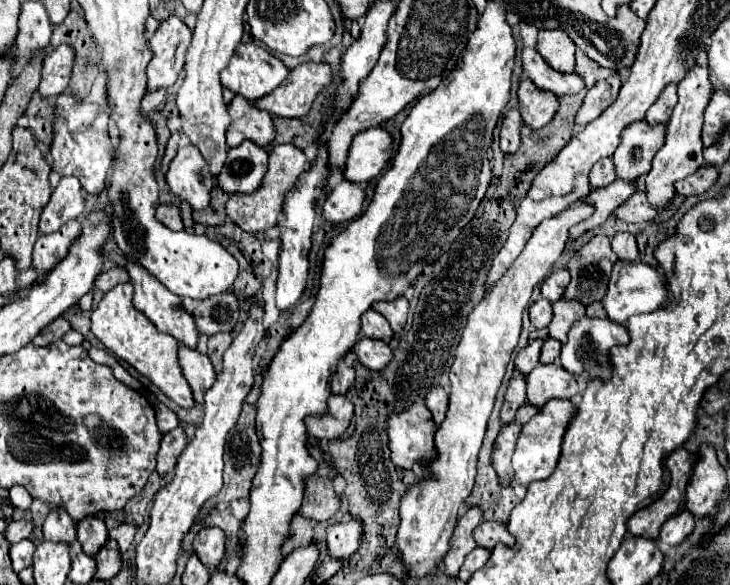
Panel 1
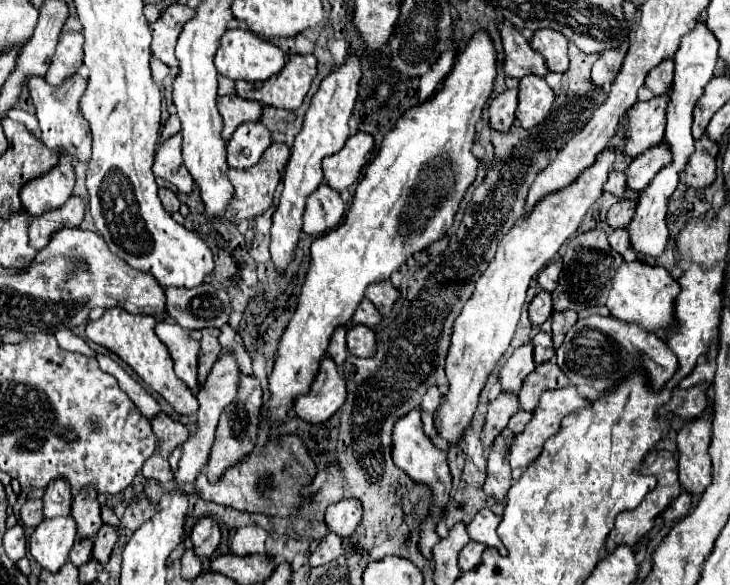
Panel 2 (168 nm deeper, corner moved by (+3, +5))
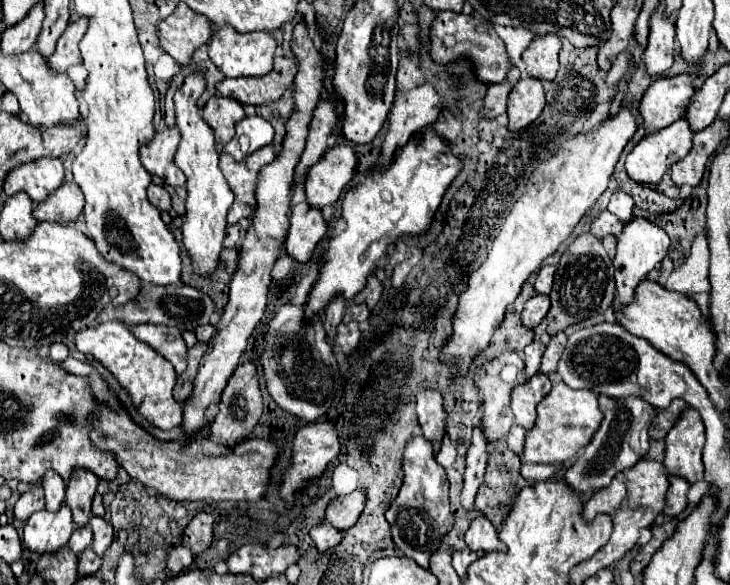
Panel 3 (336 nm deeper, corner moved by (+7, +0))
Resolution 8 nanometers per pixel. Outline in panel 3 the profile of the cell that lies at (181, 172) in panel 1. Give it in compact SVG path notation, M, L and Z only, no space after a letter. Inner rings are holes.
M178 128L158 130L150 142L140 146L140 160L150 174L160 176L170 186L184 186L186 176L174 164L174 152L180 142Z

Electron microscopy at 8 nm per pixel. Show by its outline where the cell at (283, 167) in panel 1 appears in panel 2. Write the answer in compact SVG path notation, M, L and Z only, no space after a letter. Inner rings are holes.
M272 143L264 155L260 157L260 161L250 167L250 169L244 169L244 171L236 171L236 169L230 169L228 171L228 179L234 187L234 197L232 201L228 203L228 209L224 211L224 217L232 223L240 223L244 219L252 221L254 217L266 213L272 203L274 203L274 191L278 187L278 183L282 181L282 175L284 175L284 169L288 165L288 157L290 157L290 147L288 145L276 145Z

